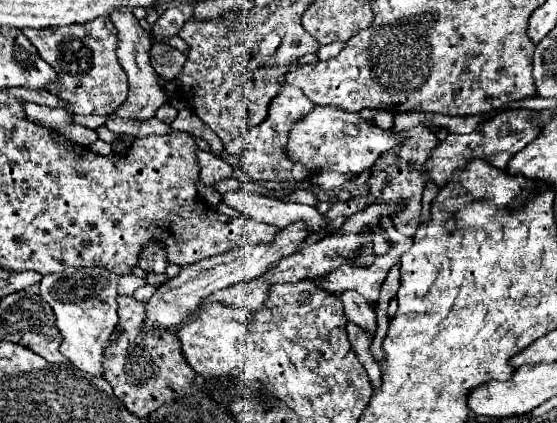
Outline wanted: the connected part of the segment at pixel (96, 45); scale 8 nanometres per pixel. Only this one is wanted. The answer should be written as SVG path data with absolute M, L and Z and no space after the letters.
M94 18L76 26L32 30L24 28L24 36L38 48L42 60L46 60L58 74L56 82L50 82L46 90L66 102L70 114L100 114L110 116L126 98L126 72L116 58L116 28L108 18Z

